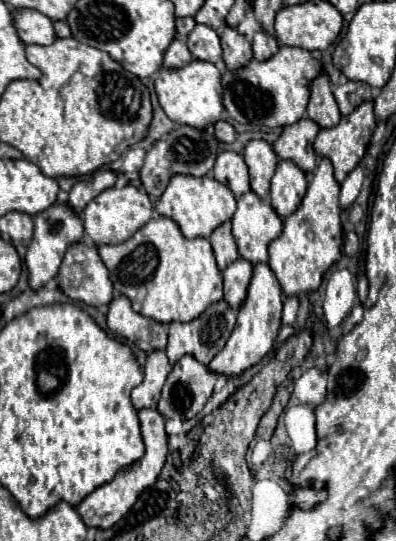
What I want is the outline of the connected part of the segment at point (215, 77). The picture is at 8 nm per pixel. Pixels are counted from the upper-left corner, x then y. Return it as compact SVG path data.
M192 60L182 68L166 68L162 66L154 76L154 88L158 94L158 102L166 116L178 124L188 124L194 128L204 128L210 122L220 120L222 108L222 84L220 70L212 62Z

